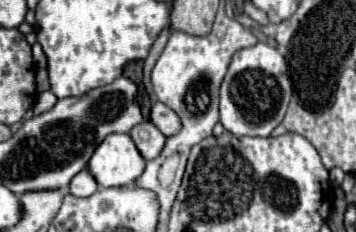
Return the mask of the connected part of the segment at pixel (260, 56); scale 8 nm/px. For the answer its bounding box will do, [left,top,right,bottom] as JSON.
[219,42,293,138]

